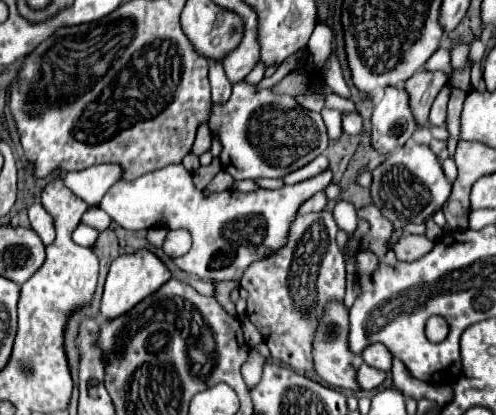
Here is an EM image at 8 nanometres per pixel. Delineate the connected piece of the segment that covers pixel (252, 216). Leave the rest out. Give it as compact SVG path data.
M171 164L149 172L133 182L113 184L103 196L99 208L105 210L111 220L125 228L165 224L189 230L193 236L193 248L189 250L189 254L173 258L173 262L183 272L199 276L201 280L239 280L253 260L267 256L269 252L273 252L273 248L281 248L281 244L285 244L285 236L289 232L289 224L297 216L297 208L309 196L325 190L331 180L333 172L331 168L327 168L325 172L309 180L277 190L225 190L203 198L201 190L193 186L193 178L183 168L183 164Z

